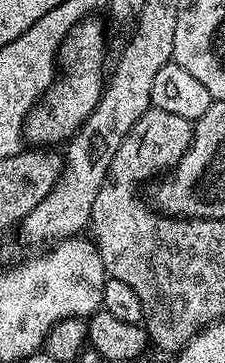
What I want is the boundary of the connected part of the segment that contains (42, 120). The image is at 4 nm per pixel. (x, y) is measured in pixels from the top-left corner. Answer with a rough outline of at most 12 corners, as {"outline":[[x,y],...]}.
{"outline":[[81,19],[54,83],[26,115],[27,144],[65,144],[104,86],[106,31]]}

